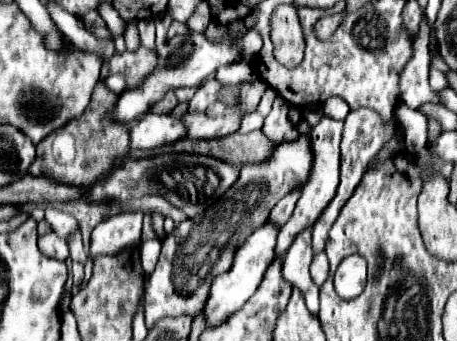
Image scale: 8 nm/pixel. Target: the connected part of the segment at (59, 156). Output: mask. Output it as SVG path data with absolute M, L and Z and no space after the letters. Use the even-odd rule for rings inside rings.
M96 85L90 99L90 111L86 111L80 119L78 117L72 119L62 129L50 133L50 137L42 139L38 143L36 161L30 165L28 173L32 173L34 177L44 175L64 185L82 185L82 183L92 183L94 177L102 175L102 171L110 171L114 161L130 151L128 129L118 123L112 125L106 119L108 109L116 103L116 99L118 97L112 91L108 91L104 85ZM86 141L96 141L96 149L94 143L86 143Z

